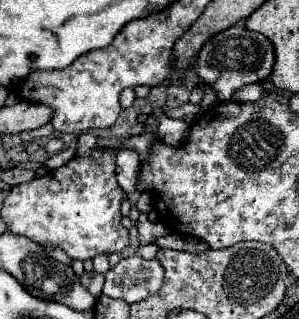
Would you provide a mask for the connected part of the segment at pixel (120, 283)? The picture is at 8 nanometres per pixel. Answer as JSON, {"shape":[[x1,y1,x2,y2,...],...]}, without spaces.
{"shape":[[136,255,126,257,106,273,102,293,114,299,124,299,126,303,136,303,156,293,162,285,162,277,164,269,156,259,146,261]]}

